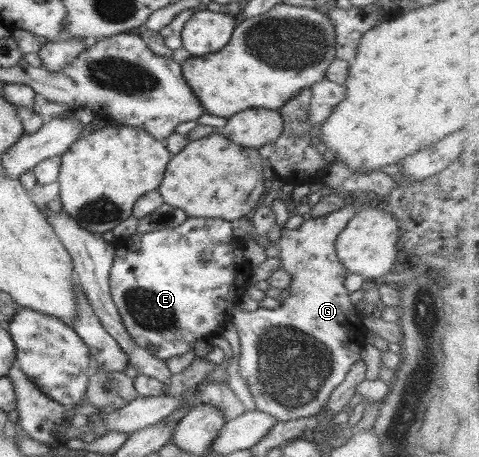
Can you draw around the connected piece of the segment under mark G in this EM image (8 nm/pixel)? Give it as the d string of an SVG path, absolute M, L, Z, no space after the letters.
M355 200L341 210L304 220L298 228L283 228L277 240L281 250L278 258L280 268L288 272L292 279L282 305L275 309L259 307L253 312L244 312L238 308L232 310L231 321L236 326L241 345L239 374L245 380L257 410L271 415L277 423L321 415L350 368L361 359L369 331L362 321L363 317L351 303L349 290L345 288L348 270L338 259L335 241L349 220L363 208L366 208L363 202Z

